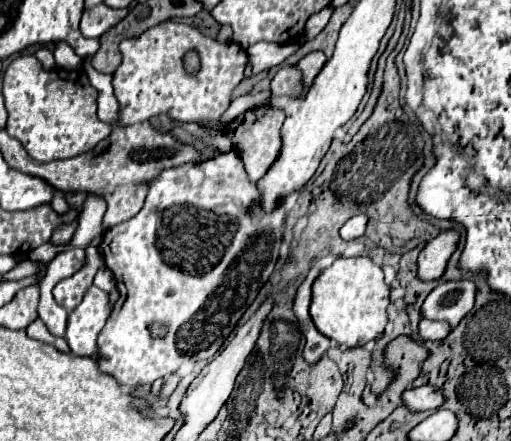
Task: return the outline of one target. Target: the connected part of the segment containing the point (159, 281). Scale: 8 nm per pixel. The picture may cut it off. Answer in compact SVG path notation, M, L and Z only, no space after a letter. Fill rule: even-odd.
M236 151L220 153L218 157L192 167L192 181L188 177L190 165L166 169L152 179L144 207L133 218L108 229L100 243L106 257L104 265L114 273L120 299L98 337L100 353L96 361L104 373L112 375L126 389L152 385L158 377L172 375L188 359L202 361L214 357L236 327L238 319L256 299L258 291L270 279L278 261L286 217L284 203L268 215L252 207L252 203L256 203L256 195L260 193L256 191L256 183L248 179ZM150 323L168 325L168 335L164 339L154 339L148 331Z

